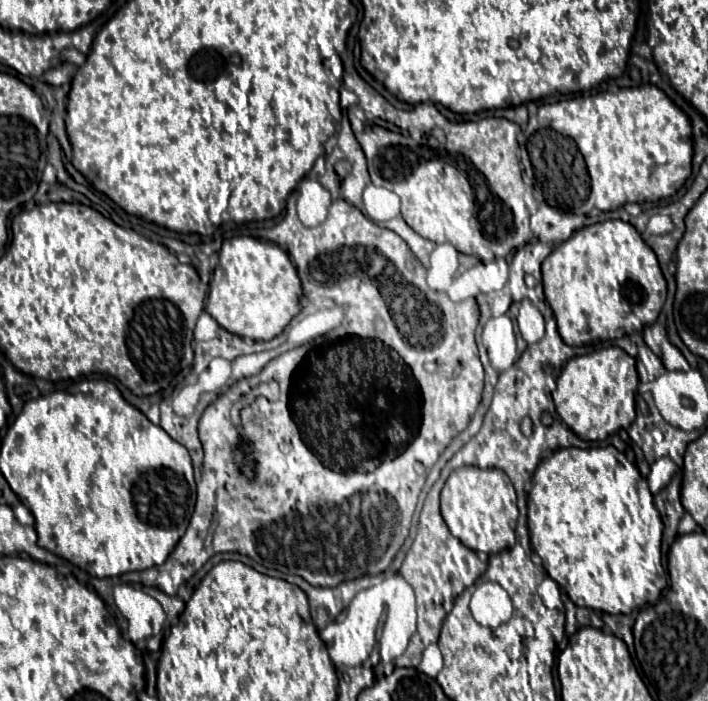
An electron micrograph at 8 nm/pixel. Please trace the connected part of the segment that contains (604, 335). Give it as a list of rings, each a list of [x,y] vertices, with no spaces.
[[[607,220],[581,228],[567,242],[557,246],[543,262],[543,288],[555,314],[559,334],[569,346],[583,346],[595,340],[613,340],[643,330],[657,320],[667,296],[667,284],[655,252],[645,244],[641,234],[623,220]]]

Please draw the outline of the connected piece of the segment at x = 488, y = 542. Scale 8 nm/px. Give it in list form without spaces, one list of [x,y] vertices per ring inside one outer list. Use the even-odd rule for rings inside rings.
[[[463,466],[445,482],[441,492],[441,514],[455,538],[459,538],[469,550],[497,554],[516,544],[517,496],[505,472],[497,468],[481,470]]]

